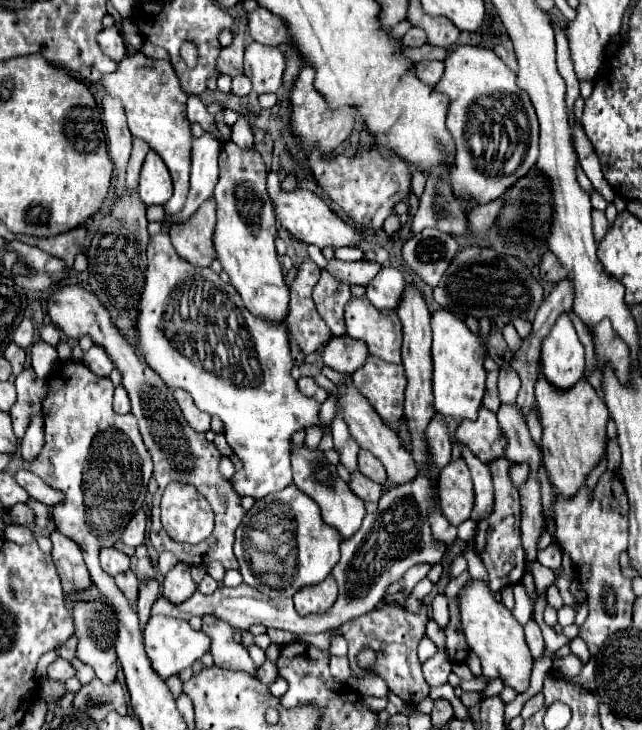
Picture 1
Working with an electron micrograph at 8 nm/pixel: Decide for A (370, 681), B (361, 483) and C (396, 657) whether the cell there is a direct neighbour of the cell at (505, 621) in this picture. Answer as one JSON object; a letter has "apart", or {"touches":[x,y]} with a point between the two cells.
{"A":"apart","B":"apart","C":"apart"}

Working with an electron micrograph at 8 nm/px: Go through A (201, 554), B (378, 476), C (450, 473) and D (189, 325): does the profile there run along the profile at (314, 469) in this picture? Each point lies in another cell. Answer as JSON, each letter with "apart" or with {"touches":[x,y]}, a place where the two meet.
{"A":"apart","B":"apart","C":"apart","D":{"touches":[291,466]}}

